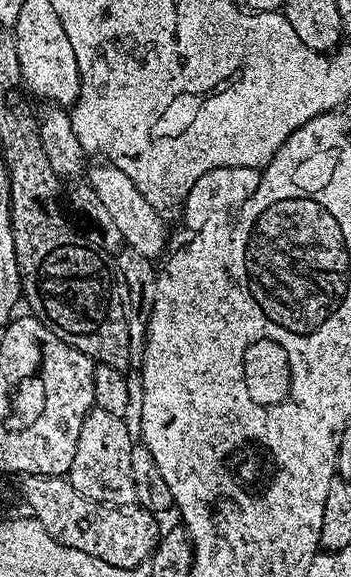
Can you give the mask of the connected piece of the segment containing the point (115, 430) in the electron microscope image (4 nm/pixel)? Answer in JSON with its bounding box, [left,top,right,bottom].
[67,407,136,507]

